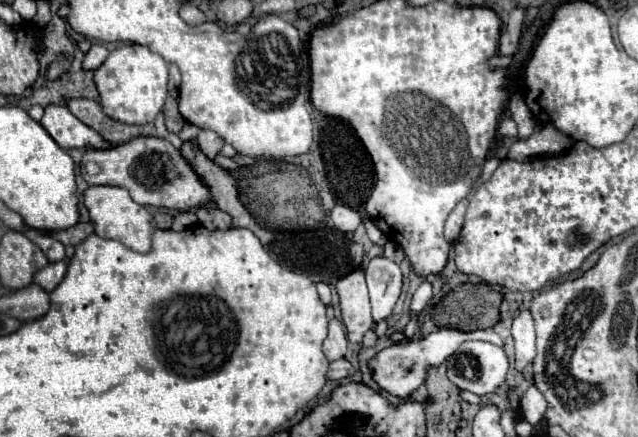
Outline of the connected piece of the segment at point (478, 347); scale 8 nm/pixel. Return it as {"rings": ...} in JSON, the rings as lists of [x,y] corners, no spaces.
{"rings":[[[465,341],[447,359],[449,381],[475,395],[493,393],[505,381],[507,369],[505,351],[485,341]]]}

